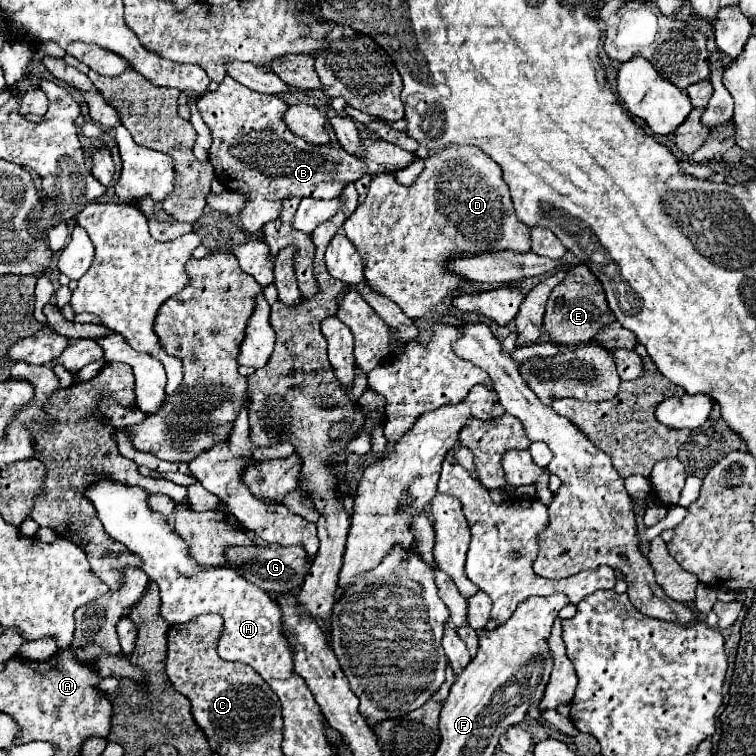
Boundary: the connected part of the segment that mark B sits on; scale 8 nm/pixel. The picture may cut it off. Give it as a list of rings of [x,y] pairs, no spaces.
[[[225,77],[225,81],[219,85],[217,91],[209,91],[203,97],[199,97],[197,107],[201,111],[205,125],[211,129],[213,143],[209,149],[209,163],[215,169],[215,177],[225,185],[225,189],[247,197],[247,203],[237,213],[237,217],[239,217],[241,227],[249,233],[257,233],[259,229],[263,229],[265,223],[279,217],[279,211],[281,211],[279,205],[285,197],[335,199],[337,193],[341,193],[341,189],[345,187],[345,181],[357,181],[363,175],[395,173],[395,171],[411,165],[413,159],[417,157],[415,153],[397,149],[397,145],[389,145],[387,141],[375,141],[371,137],[363,141],[365,159],[357,159],[357,157],[349,155],[343,147],[333,149],[331,145],[319,145],[317,149],[313,149],[313,145],[305,145],[305,141],[301,141],[301,137],[293,137],[293,133],[289,133],[287,125],[283,125],[281,113],[285,113],[285,109],[287,109],[283,99],[251,91],[245,85],[233,81],[231,77]]]

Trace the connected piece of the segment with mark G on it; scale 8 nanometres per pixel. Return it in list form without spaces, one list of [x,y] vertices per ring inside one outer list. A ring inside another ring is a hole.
[[[273,545],[231,547],[225,551],[225,559],[231,569],[235,569],[241,577],[255,583],[263,591],[267,591],[271,597],[283,593],[295,593],[297,587],[301,587],[305,575],[309,573],[309,565],[311,565],[311,561],[305,557],[305,551],[301,547],[273,547]]]

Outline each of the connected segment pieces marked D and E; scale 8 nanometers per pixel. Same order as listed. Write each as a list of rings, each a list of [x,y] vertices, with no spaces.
[[[449,145],[427,157],[417,185],[411,185],[409,189],[405,189],[405,185],[397,185],[393,175],[373,177],[365,203],[359,205],[359,209],[345,221],[343,229],[347,239],[363,257],[365,281],[369,287],[375,293],[395,301],[411,319],[425,317],[425,313],[443,303],[447,295],[465,283],[461,277],[449,275],[445,269],[445,253],[483,253],[493,249],[513,249],[521,253],[529,251],[529,227],[515,217],[509,187],[501,177],[501,167],[473,145]]]
[[[583,263],[571,267],[565,279],[551,291],[551,297],[547,301],[545,331],[549,333],[549,337],[561,345],[577,345],[581,341],[585,343],[611,321],[615,321],[615,317],[607,307],[603,287],[599,285],[597,277]]]

